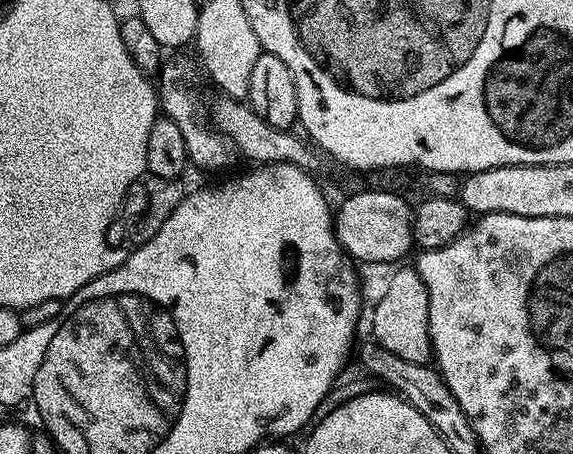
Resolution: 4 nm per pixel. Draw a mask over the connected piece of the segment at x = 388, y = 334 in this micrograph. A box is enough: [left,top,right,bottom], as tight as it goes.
[373,269,432,363]

